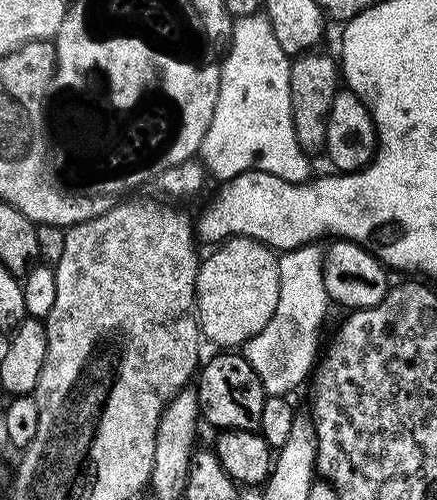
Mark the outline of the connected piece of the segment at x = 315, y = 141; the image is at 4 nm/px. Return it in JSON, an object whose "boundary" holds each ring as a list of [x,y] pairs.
{"boundary":[[[324,50],[302,52],[291,60],[289,70],[289,90],[293,106],[293,130],[297,134],[297,146],[308,157],[320,155],[325,146],[325,126],[329,122],[329,109],[333,107],[333,98],[341,87],[341,68],[329,53]]]}

